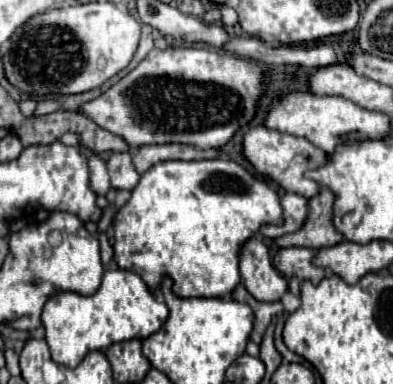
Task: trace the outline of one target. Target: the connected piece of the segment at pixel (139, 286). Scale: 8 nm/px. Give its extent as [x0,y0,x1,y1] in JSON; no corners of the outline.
[41,268,167,368]

